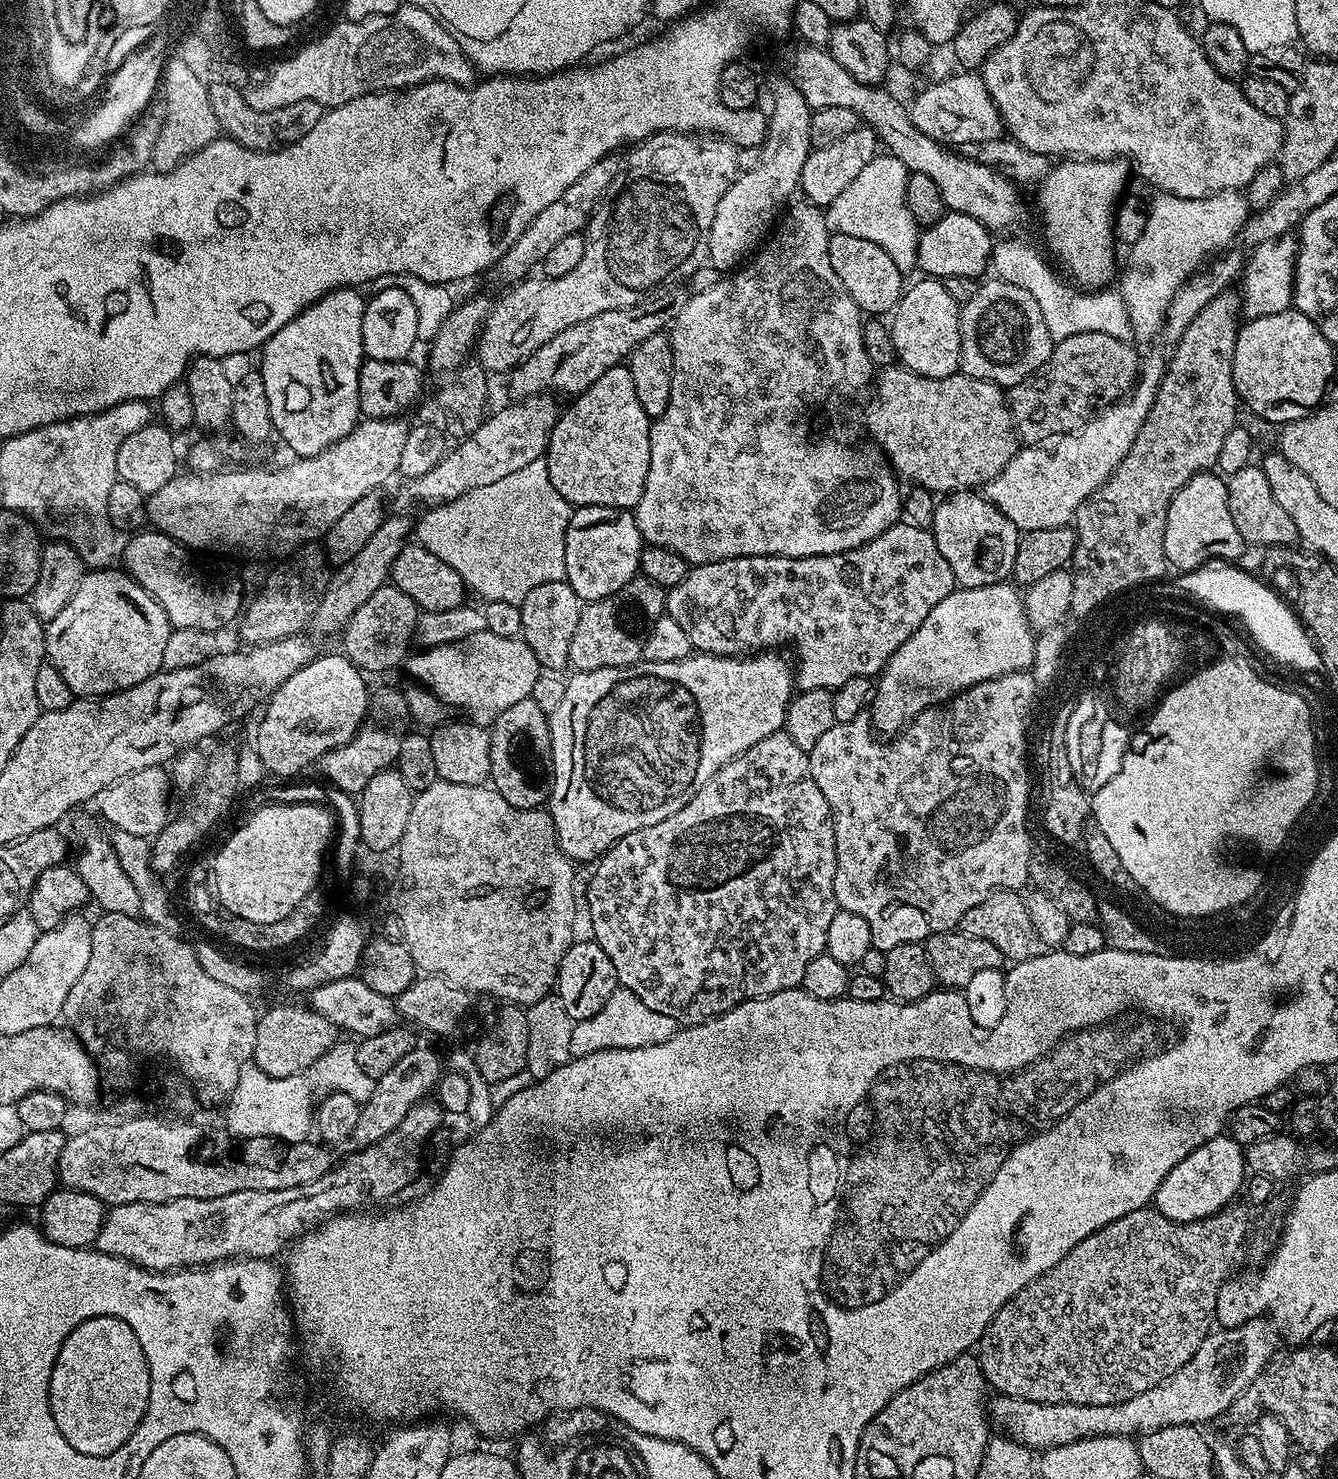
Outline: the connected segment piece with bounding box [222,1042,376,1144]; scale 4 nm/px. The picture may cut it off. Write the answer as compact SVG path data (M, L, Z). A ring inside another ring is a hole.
M338 1042L330 1051L324 1052L322 1058L314 1062L314 1066L288 1078L270 1078L260 1070L255 1060L250 1059L242 1066L238 1082L227 1097L228 1113L222 1124L233 1136L243 1140L269 1136L275 1140L284 1140L287 1144L302 1142L307 1133L304 1131L311 1129L314 1124L313 1113L307 1112L308 1107L313 1107L314 1101L319 1102L332 1092L341 1092L350 1094L350 1098L362 1105L370 1098L375 1084L376 1081L370 1078L370 1074L365 1074L362 1066L358 1066L356 1044L352 1042Z

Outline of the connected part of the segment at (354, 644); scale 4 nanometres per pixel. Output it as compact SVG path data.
M391 582L384 583L354 614L348 619L346 627L342 630L344 635L343 653L365 673L388 672L405 663L414 642L416 619L420 617L421 609L410 598L410 594L402 594L396 585Z

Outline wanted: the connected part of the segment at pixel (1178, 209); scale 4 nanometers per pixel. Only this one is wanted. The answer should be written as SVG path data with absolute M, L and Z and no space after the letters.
M1243 191L1219 192L1206 198L1178 198L1169 192L1156 194L1148 204L1146 231L1138 242L1131 245L1132 269L1119 277L1118 291L1128 307L1128 317L1133 337L1140 340L1154 340L1164 325L1164 315L1178 290L1191 276L1195 276L1215 257L1223 253L1239 237L1240 228L1250 215L1248 197Z

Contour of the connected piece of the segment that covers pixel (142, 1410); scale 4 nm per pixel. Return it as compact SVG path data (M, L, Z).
M110 1315L92 1316L76 1326L59 1348L48 1395L55 1425L74 1450L90 1457L106 1457L120 1449L147 1412L150 1396L149 1366L134 1330Z

